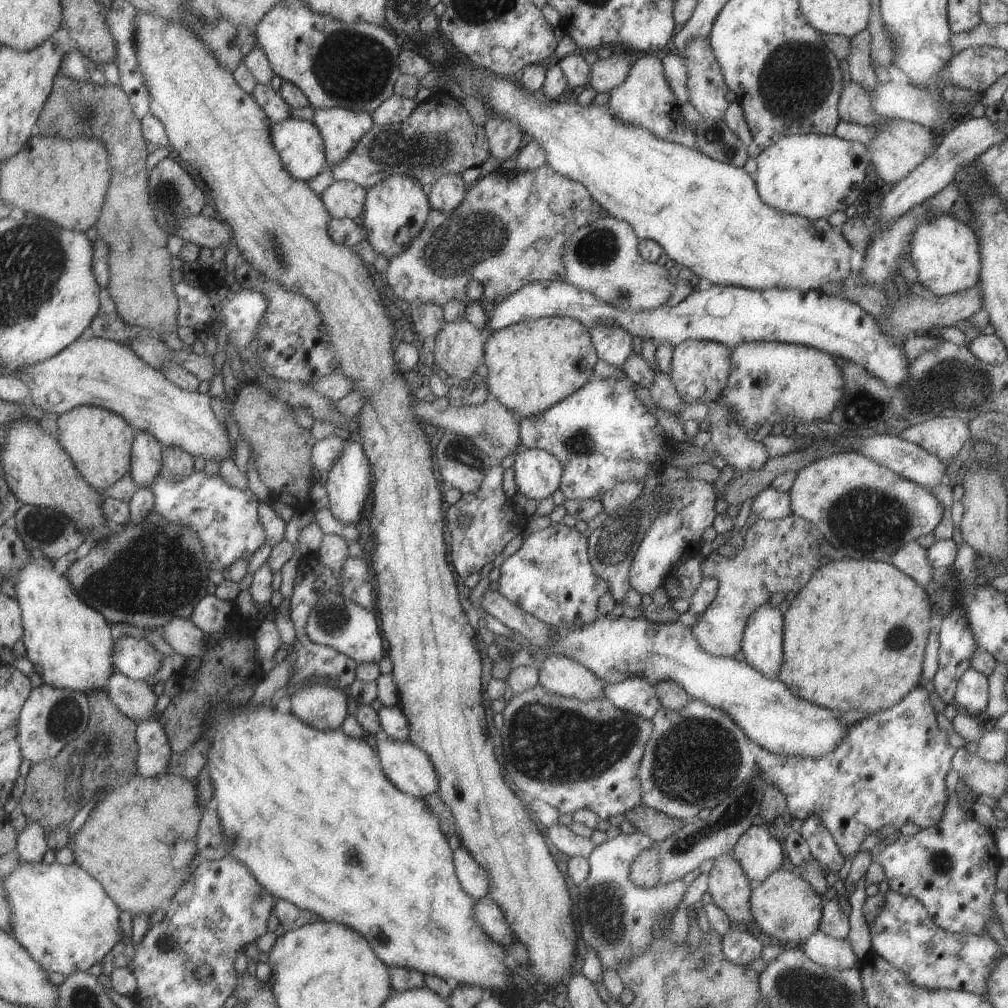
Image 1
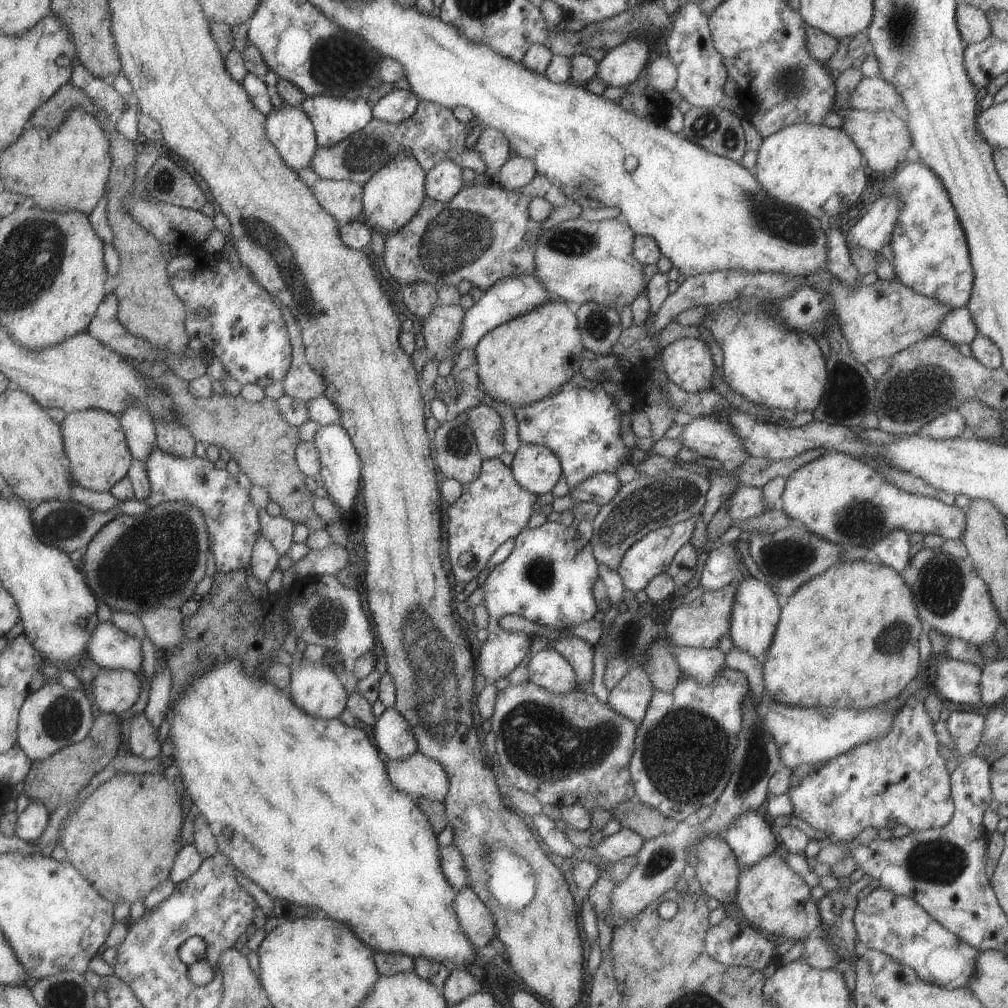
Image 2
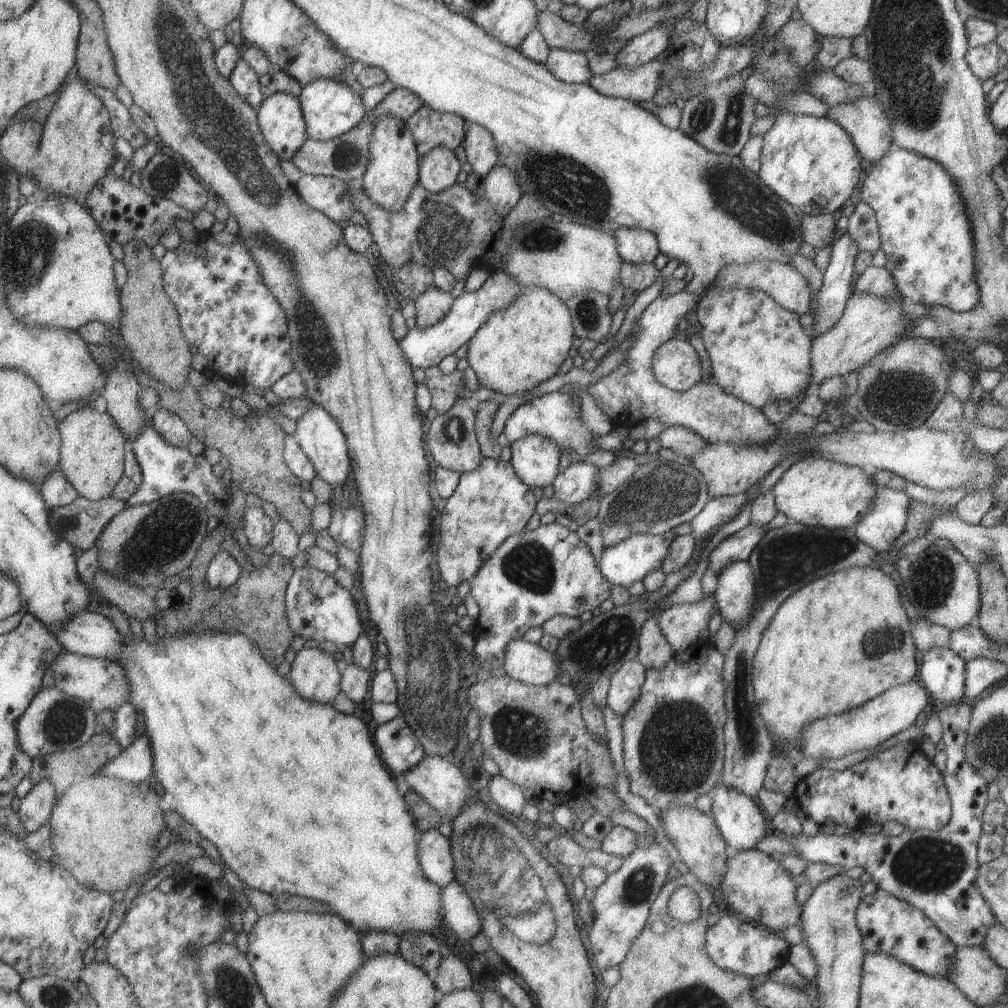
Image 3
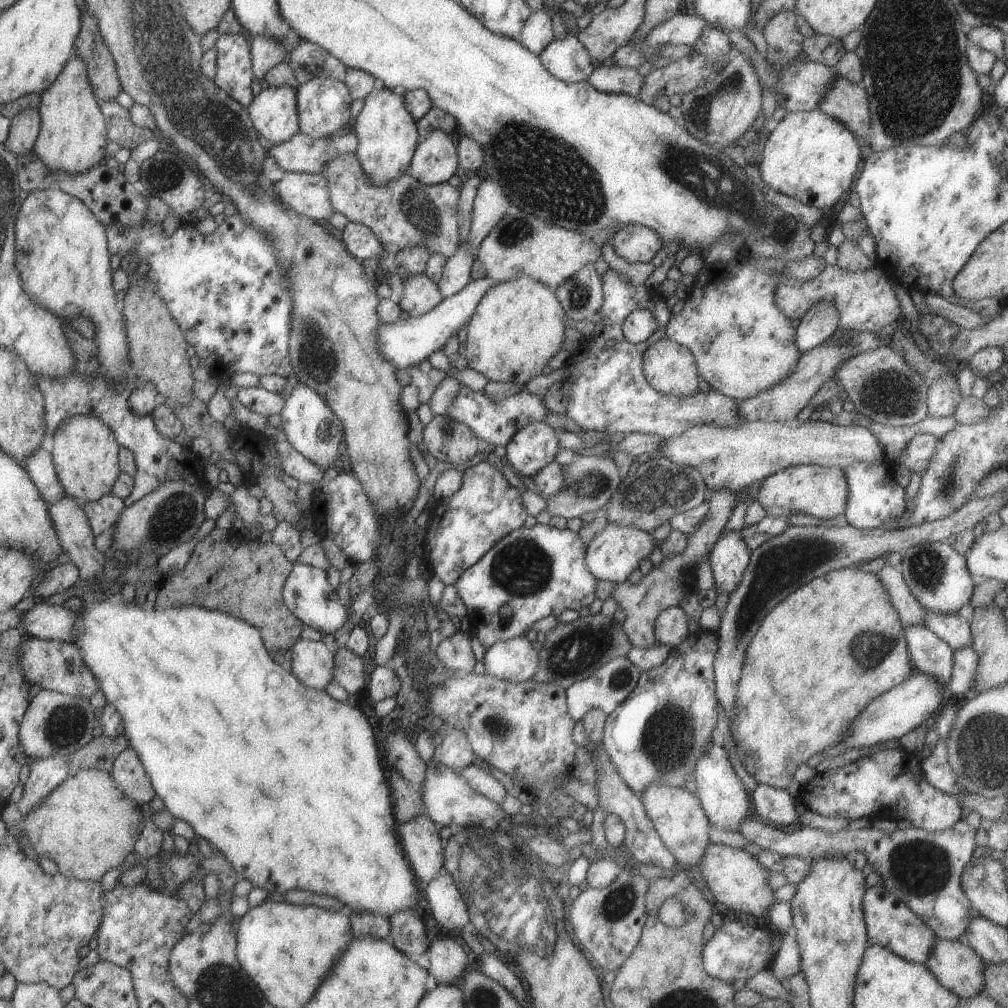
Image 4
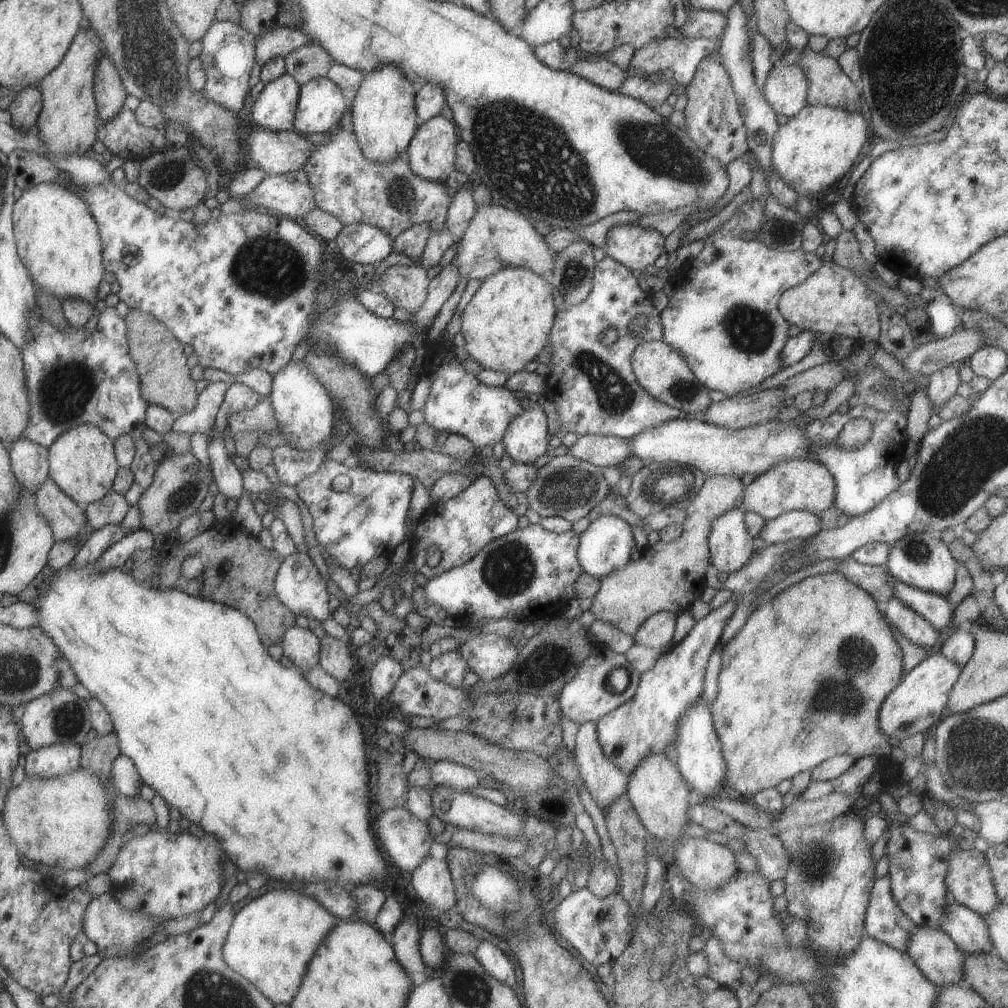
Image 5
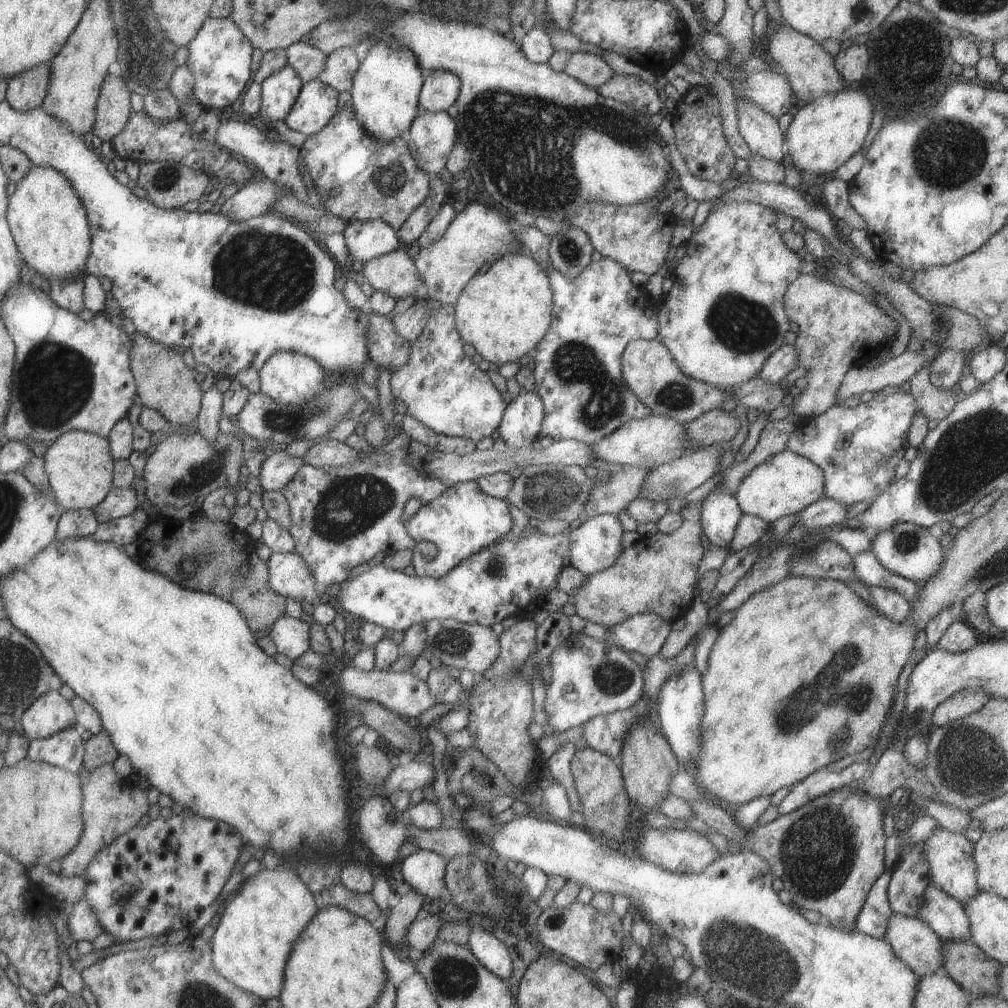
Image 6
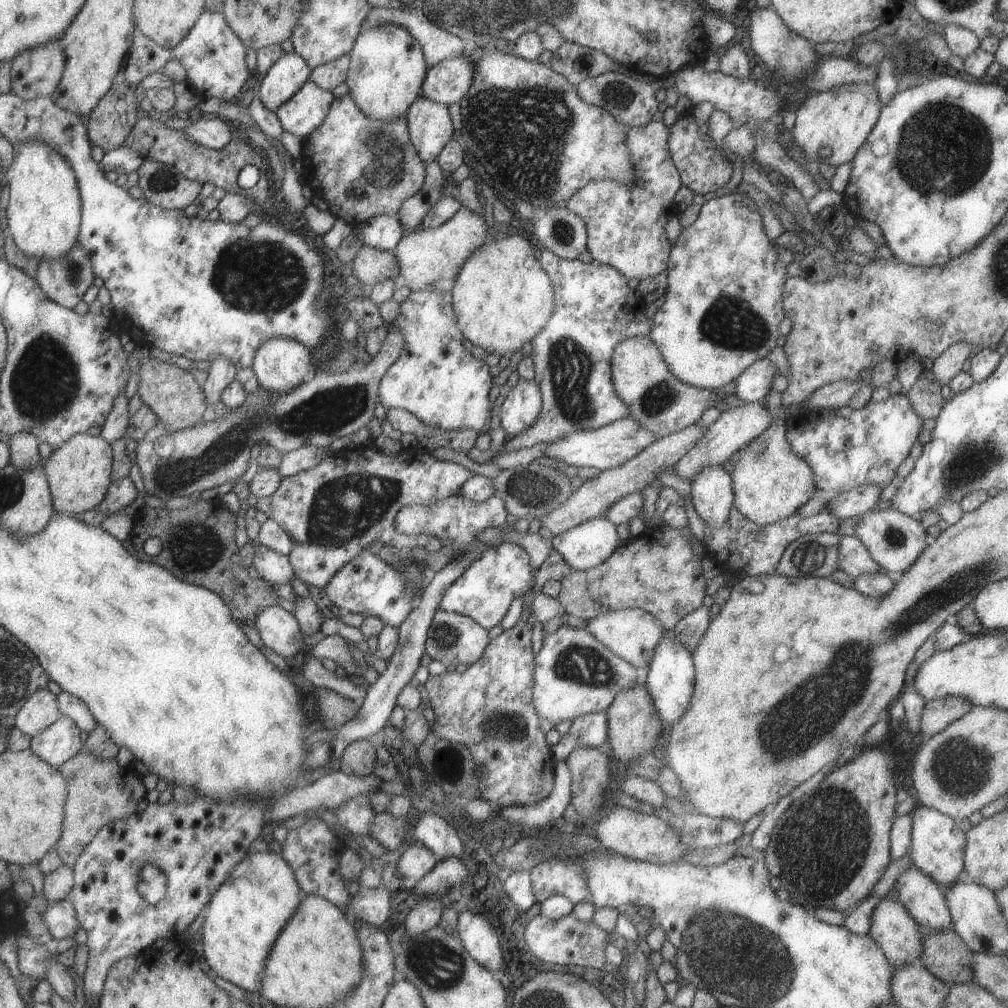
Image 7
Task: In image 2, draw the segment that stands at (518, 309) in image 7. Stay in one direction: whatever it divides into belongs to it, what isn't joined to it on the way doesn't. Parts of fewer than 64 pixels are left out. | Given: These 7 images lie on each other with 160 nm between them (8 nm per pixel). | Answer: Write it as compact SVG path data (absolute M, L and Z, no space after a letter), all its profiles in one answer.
M559 298L496 326L486 332L473 348L476 359L473 369L481 390L492 400L508 404L513 409L536 403L548 394L554 394L553 392L567 386L567 381L573 374L587 370L585 358L581 355L584 346L573 306Z

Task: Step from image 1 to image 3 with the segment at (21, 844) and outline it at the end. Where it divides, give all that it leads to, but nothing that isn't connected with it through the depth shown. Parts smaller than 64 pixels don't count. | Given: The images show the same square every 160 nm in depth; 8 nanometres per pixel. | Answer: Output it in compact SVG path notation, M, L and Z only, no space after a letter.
M45 779L20 798L18 818L26 833L35 832L48 822L57 796L53 783Z

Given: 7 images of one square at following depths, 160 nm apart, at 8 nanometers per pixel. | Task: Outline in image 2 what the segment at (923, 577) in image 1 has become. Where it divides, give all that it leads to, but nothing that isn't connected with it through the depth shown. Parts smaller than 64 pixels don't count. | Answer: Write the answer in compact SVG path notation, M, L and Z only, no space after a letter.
M895 529L888 535L873 543L871 548L878 556L881 564L901 572L910 565L914 549L909 545L908 534L901 529Z

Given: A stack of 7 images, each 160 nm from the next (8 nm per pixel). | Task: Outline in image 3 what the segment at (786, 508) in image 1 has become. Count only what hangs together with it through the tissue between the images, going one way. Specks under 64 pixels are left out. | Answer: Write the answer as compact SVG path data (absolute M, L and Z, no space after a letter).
M746 493L708 499L702 510L688 522L691 527L690 535L697 538L701 534L711 531L715 526L721 527L737 516L747 502Z

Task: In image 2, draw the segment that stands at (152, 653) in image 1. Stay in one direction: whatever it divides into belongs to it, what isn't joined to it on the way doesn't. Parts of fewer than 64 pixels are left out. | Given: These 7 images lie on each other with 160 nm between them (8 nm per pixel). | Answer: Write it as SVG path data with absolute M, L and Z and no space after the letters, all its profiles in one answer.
M100 621L91 633L87 656L108 671L125 669L138 673L141 666L141 645L137 637L127 635L113 623Z

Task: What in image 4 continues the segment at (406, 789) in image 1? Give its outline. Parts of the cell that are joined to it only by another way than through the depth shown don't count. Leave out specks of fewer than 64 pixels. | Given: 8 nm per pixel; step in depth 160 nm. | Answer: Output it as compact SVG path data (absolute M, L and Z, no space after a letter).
M427 764L421 796L425 815L434 824L441 824L443 827L455 829L465 825L479 825L484 828L492 828L499 826L506 815L497 802L474 792L469 788L469 784L459 777L458 771L451 770L443 764Z

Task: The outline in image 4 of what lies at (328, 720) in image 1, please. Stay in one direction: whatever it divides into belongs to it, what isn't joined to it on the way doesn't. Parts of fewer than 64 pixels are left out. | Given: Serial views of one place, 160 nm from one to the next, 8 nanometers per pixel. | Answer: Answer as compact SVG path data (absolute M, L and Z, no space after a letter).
M297 638L291 648L290 672L303 686L323 690L333 679L332 647Z

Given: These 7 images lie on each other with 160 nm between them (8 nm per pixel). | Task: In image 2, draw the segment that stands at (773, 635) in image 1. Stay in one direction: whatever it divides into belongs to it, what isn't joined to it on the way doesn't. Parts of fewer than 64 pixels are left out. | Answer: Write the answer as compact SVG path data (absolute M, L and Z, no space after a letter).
M742 578L738 582L734 603L731 607L729 636L732 644L741 652L763 662L768 646L772 643L775 625L780 617L782 600L771 589L757 579Z

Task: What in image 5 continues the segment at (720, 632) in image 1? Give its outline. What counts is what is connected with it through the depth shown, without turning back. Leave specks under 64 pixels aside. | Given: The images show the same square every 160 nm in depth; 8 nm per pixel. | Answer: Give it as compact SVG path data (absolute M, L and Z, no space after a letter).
M659 611L648 616L632 636L635 643L650 649L660 649L671 641L677 614Z

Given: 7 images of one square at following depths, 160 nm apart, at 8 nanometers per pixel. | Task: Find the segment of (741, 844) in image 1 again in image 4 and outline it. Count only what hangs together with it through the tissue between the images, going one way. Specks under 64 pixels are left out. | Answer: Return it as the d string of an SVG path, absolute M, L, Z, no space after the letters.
M712 738L707 752L695 762L693 780L697 784L695 794L711 826L722 830L735 831L745 818L752 815L748 791L733 771L726 750L723 746L716 744Z

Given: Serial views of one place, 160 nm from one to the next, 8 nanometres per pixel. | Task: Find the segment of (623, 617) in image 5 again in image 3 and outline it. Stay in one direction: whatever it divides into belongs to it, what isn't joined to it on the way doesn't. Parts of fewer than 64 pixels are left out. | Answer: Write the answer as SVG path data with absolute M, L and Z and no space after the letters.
M648 617L639 633L636 659L646 669L662 669L673 655L669 643L659 630L658 619Z

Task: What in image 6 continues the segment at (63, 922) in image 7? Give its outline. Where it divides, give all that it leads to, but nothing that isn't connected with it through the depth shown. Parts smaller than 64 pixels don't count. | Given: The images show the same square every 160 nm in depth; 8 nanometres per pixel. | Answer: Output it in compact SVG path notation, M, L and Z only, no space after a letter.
M83 899L73 904L73 911L65 922L73 942L78 940L91 941L104 932L91 905Z

